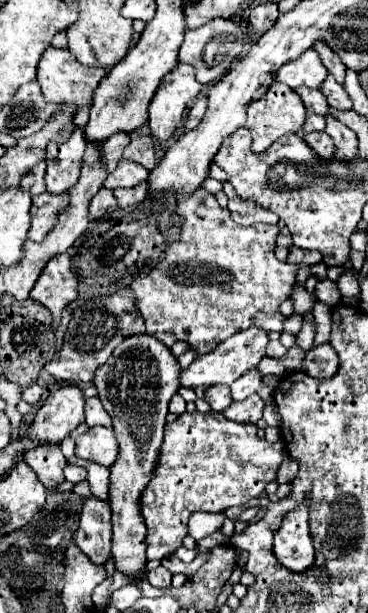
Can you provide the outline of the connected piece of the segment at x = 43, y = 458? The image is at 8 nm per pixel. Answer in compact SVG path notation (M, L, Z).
M53 443L37 445L35 449L23 453L23 461L37 473L39 481L45 487L57 487L65 481L63 467L67 465L67 459L63 457L59 445Z

